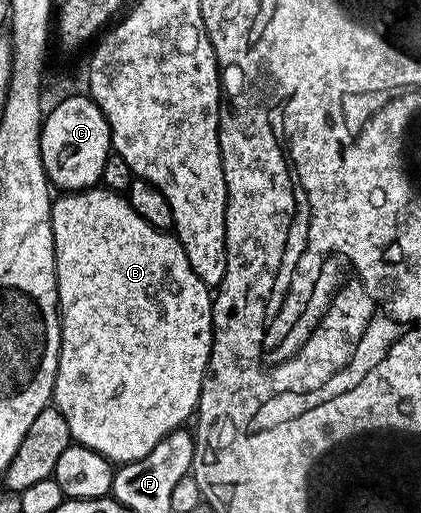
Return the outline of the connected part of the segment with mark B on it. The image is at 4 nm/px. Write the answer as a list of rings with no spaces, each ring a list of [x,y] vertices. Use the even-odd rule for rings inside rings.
[[[102,186],[85,188],[82,192],[59,194],[51,202],[51,229],[55,247],[55,273],[57,274],[57,294],[59,295],[59,365],[55,375],[53,393],[54,407],[65,418],[74,443],[83,444],[89,450],[97,450],[105,459],[122,466],[134,460],[145,458],[163,436],[176,431],[192,419],[199,406],[199,395],[203,385],[203,375],[207,373],[207,363],[211,353],[211,305],[212,289],[189,266],[185,250],[178,236],[170,231],[154,228],[129,206],[126,195],[111,192]]]

